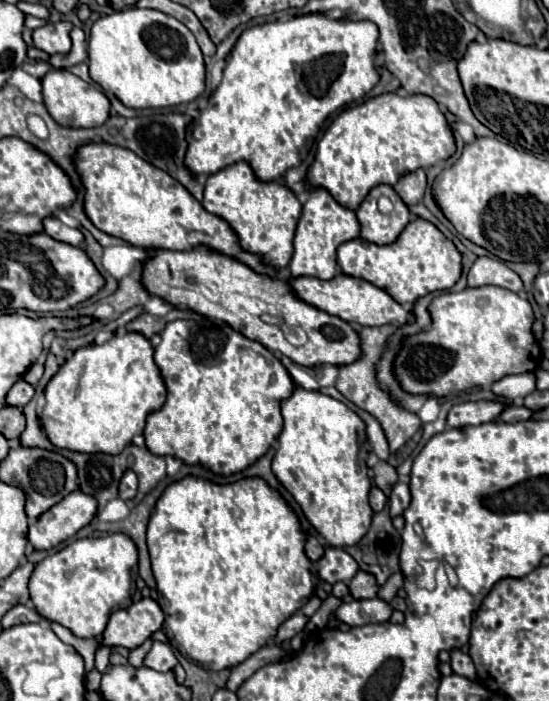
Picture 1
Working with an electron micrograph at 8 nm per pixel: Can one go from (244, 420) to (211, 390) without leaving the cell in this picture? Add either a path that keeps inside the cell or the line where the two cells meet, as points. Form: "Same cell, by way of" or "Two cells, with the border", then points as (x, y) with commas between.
Same cell, by way of (242, 420)

